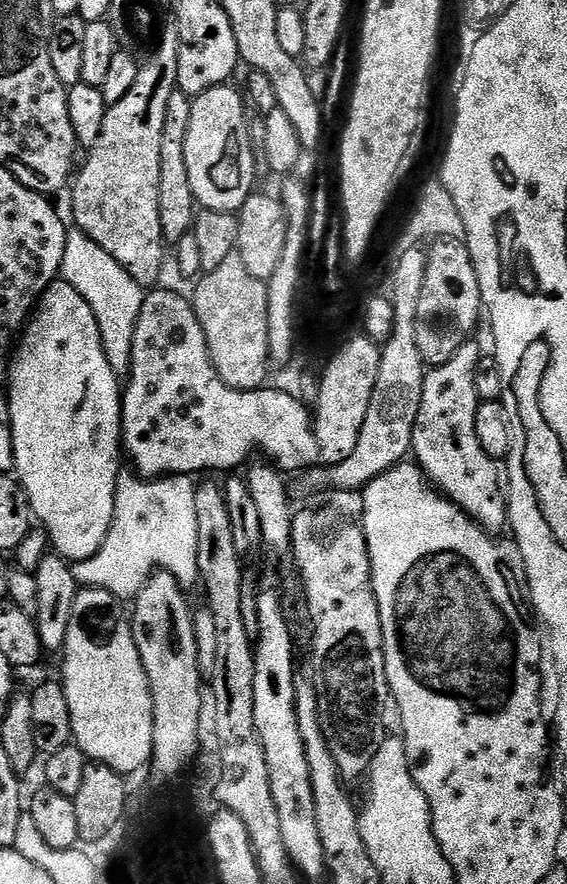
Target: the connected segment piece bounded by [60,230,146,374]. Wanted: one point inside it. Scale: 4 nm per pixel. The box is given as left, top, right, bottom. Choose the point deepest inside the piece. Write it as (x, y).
(116, 299)

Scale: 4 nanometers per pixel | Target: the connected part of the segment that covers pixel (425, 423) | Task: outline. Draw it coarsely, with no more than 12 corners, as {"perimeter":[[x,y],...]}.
{"perimeter":[[467,340],[424,377],[411,455],[486,532],[508,524],[497,461],[478,442]]}

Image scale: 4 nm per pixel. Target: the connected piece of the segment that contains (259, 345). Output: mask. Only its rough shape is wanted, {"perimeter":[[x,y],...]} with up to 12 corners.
{"perimeter":[[236,251],[190,292],[214,370],[265,387],[268,285]]}

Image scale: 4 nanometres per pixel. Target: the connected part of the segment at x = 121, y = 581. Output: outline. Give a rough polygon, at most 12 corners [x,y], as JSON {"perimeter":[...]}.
{"perimeter":[[121,471],[77,585],[135,598],[152,573],[200,571],[192,476]]}

